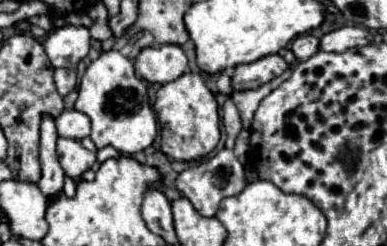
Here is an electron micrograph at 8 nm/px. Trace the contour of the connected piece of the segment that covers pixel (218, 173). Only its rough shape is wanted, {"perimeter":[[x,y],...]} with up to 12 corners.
{"perimeter":[[222,148],[178,174],[176,188],[202,216],[246,186],[236,154]]}

